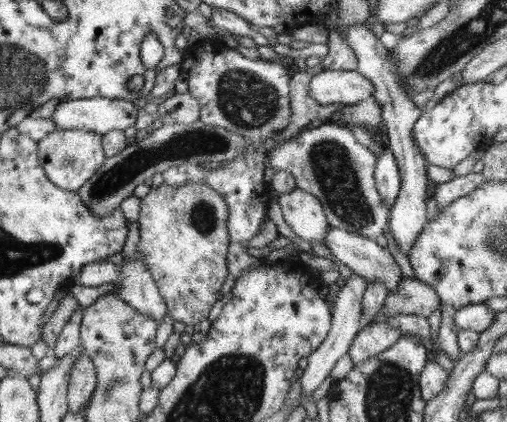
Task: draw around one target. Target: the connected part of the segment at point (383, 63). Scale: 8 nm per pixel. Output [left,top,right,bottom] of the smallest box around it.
[345,23,433,253]

